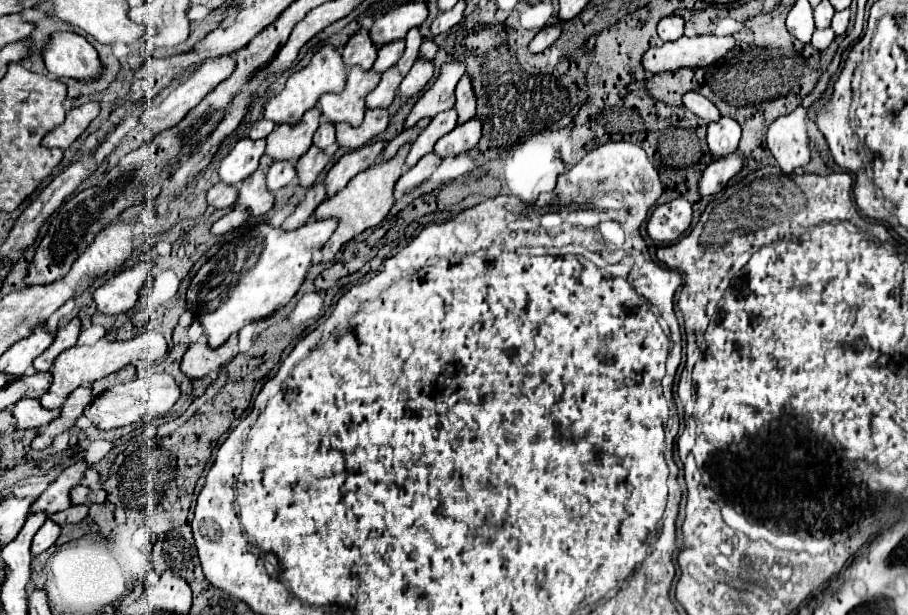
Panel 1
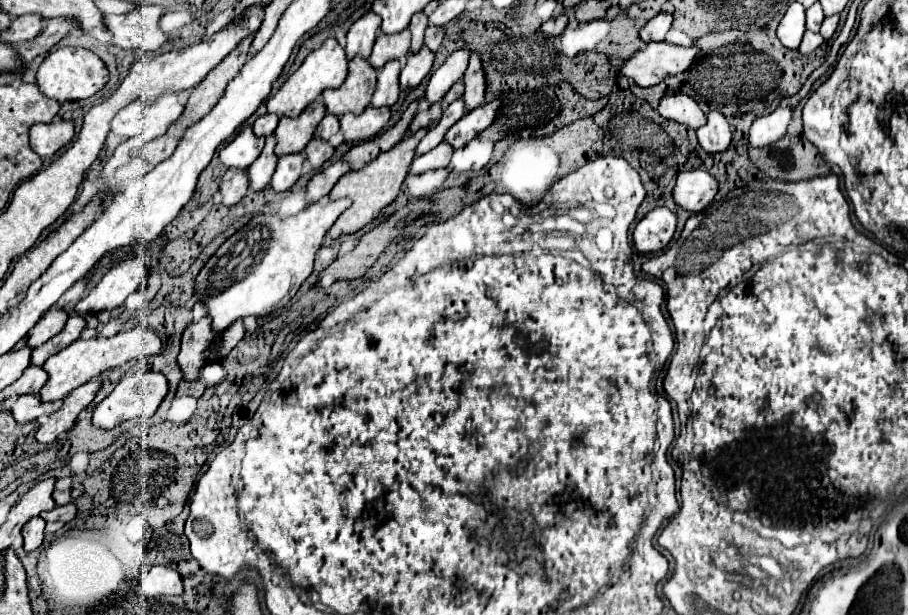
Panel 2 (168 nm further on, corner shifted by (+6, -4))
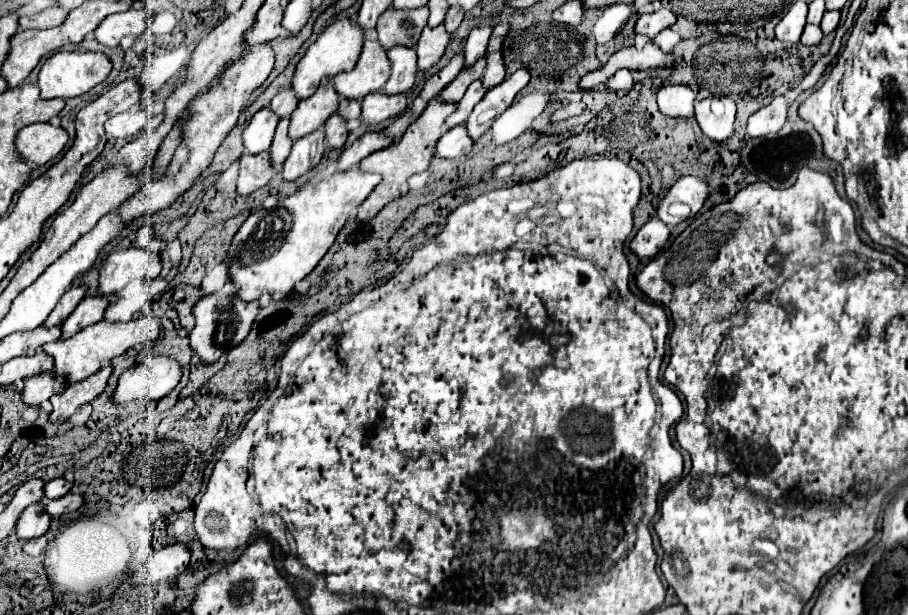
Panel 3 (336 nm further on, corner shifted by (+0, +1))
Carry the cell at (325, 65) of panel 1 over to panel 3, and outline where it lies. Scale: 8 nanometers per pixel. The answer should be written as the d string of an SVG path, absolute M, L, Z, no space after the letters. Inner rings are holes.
M340 18L338 22L330 24L318 36L318 40L314 44L310 44L310 48L306 50L306 54L302 56L302 60L296 66L292 88L298 92L298 98L312 96L324 76L336 76L340 72L352 70L358 62L360 52L362 52L362 44L364 44L364 30L358 22L352 22L348 18Z

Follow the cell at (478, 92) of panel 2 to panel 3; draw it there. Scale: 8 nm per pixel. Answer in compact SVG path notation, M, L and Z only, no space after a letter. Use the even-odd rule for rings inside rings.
M506 22L494 26L494 36L490 38L490 48L486 52L488 64L486 64L486 72L482 76L486 88L500 84L506 76L506 66L504 66L504 58L502 58L502 42L508 32L510 32L510 26Z

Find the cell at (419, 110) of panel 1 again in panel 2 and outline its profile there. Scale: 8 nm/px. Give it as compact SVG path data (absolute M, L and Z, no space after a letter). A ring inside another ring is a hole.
M466 49L452 53L432 73L432 77L428 81L428 87L426 87L426 93L424 93L424 101L428 101L430 105L438 103L446 95L446 91L450 89L450 85L454 85L464 75L464 69L468 65L468 57L470 57L470 53Z

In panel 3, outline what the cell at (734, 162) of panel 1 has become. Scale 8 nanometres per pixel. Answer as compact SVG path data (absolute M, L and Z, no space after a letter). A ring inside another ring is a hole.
M684 176L680 178L658 202L656 216L670 228L684 222L686 218L692 218L702 208L706 196L708 196L708 184L702 178Z

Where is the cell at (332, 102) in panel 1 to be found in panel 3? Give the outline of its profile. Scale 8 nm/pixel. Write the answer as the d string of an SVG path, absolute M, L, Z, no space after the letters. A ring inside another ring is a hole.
M366 40L354 70L334 76L334 88L340 96L362 100L366 94L384 88L390 76L390 60L376 40Z

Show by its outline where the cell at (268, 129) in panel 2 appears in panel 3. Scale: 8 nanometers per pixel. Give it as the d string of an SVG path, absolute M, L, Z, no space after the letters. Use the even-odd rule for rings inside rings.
M292 86L282 88L282 90L272 98L272 104L270 104L270 108L274 108L274 112L276 112L280 118L290 116L290 114L296 110L296 106L298 106L298 96L296 96L296 92L292 90Z

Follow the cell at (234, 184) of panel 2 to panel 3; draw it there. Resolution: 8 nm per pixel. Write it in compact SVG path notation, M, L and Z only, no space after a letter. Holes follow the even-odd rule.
M270 152L262 154L242 154L240 158L240 176L238 176L238 194L248 196L260 188L264 188L276 170L270 160Z

